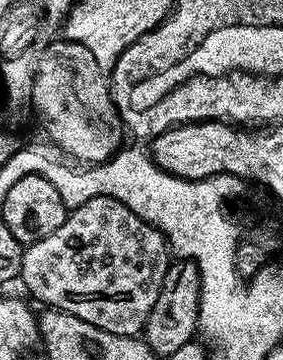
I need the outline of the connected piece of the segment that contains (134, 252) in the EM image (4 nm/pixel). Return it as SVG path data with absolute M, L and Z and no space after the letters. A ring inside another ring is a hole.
M95 197L87 202L83 202L83 206L72 209L66 215L63 226L59 226L59 230L55 230L55 234L47 234L47 238L43 238L39 242L26 247L23 254L23 266L21 267L19 280L20 283L25 283L26 290L35 299L42 300L42 305L57 308L60 312L66 312L67 314L75 314L75 318L83 318L83 322L91 322L91 326L95 326L99 330L107 330L111 334L140 337L145 330L147 314L151 314L151 306L155 306L155 298L159 298L159 290L163 286L163 278L167 274L170 263L170 249L160 229L149 225L147 221L135 215L123 202L115 198Z

